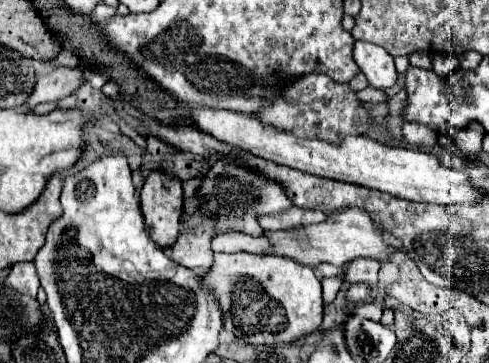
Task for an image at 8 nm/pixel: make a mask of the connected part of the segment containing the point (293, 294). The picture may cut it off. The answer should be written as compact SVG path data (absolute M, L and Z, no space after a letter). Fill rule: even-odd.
M215 253L215 263L203 275L203 281L221 305L225 331L231 331L249 345L289 343L317 331L323 321L321 281L311 267L293 259L253 253Z

